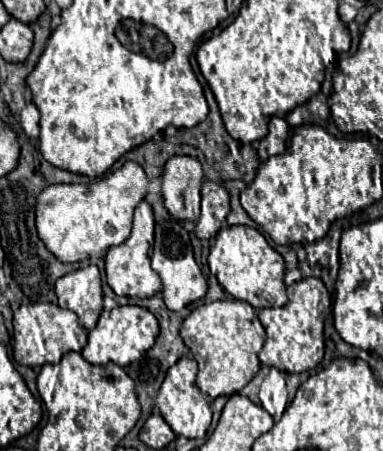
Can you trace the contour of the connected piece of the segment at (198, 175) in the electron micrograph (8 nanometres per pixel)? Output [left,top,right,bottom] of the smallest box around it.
[163,157,203,221]

